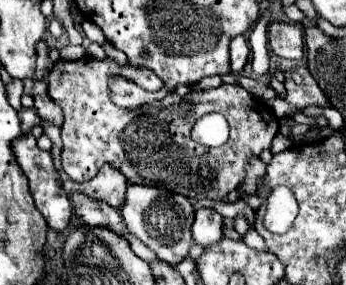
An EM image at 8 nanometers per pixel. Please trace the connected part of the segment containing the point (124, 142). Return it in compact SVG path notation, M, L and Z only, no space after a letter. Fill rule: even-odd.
M93 57L57 61L49 73L49 97L65 115L61 129L63 171L73 181L87 181L97 175L103 163L111 163L125 173L129 183L161 187L187 197L197 195L225 201L233 189L241 187L247 173L247 161L259 157L263 149L269 149L279 131L279 119L269 105L239 85L219 85L203 93L191 91L185 97L169 93L161 101L139 107L139 111L123 111L123 107L115 107L109 99L111 75L133 81L150 92L163 86L163 81L152 70L129 63L120 66L109 57L103 61ZM213 111L221 113L231 127L229 141L221 147L205 147L191 139L195 121Z

